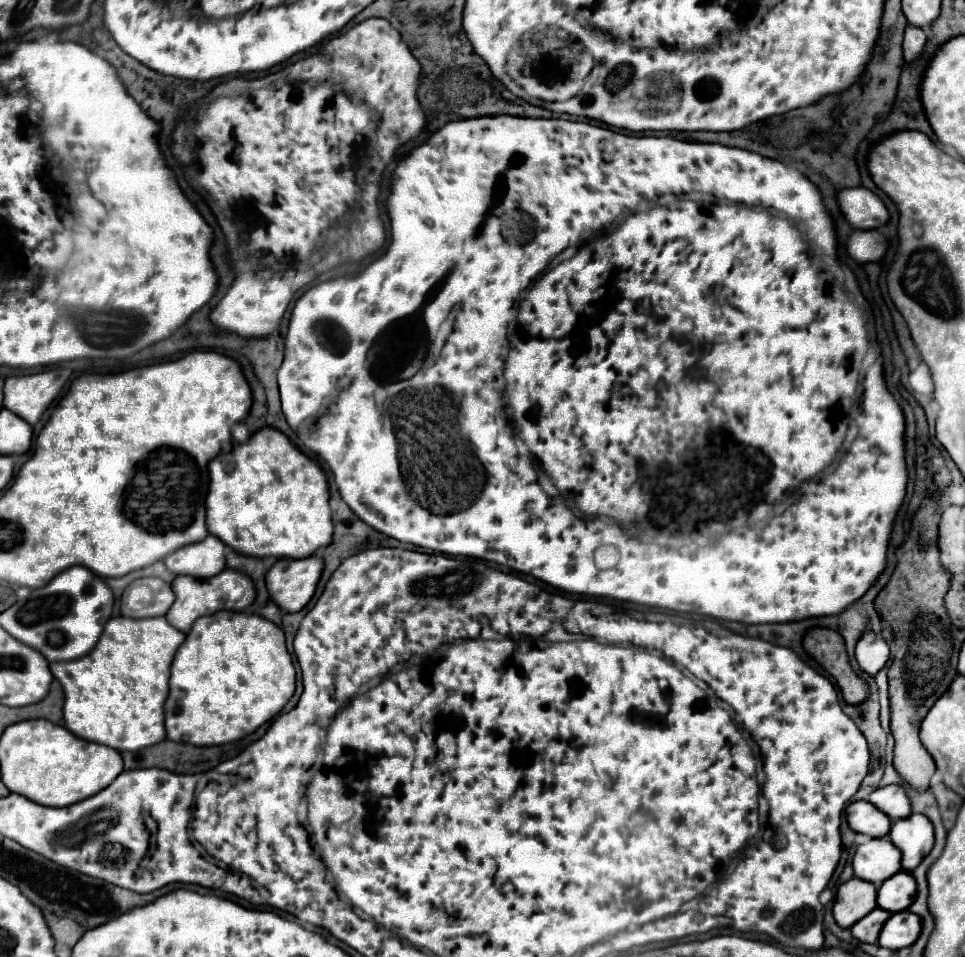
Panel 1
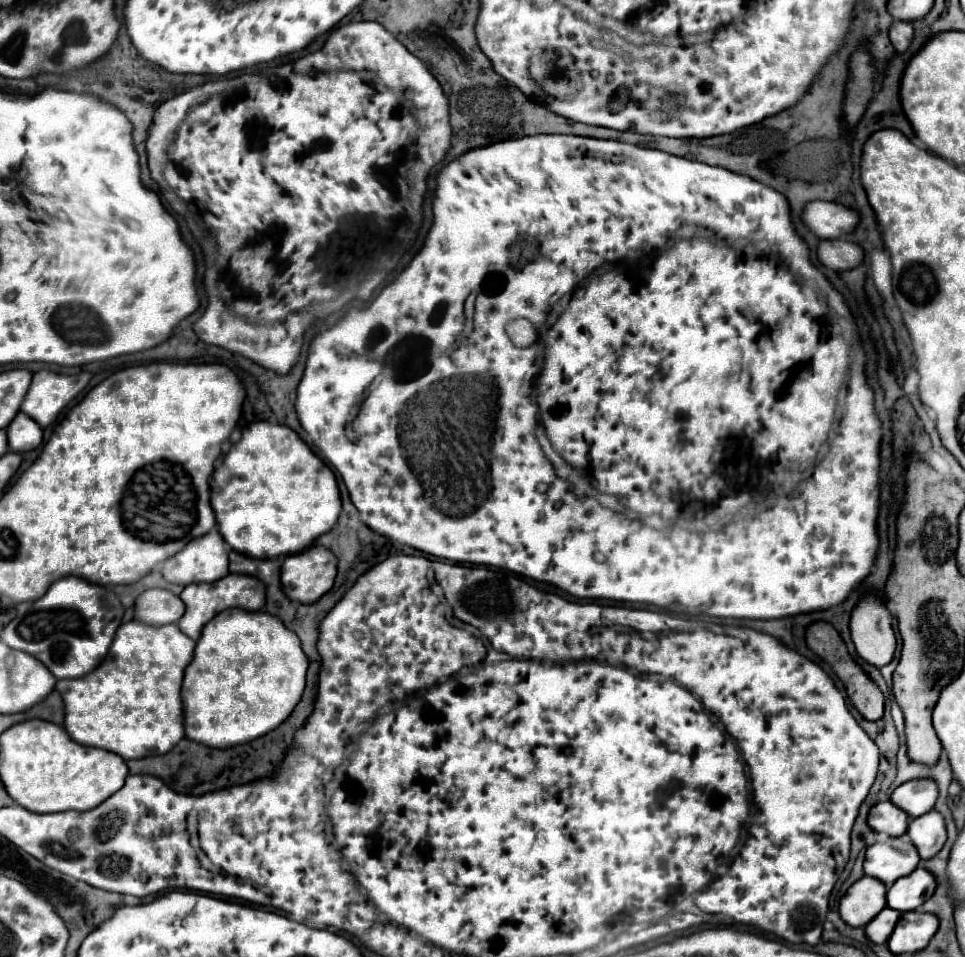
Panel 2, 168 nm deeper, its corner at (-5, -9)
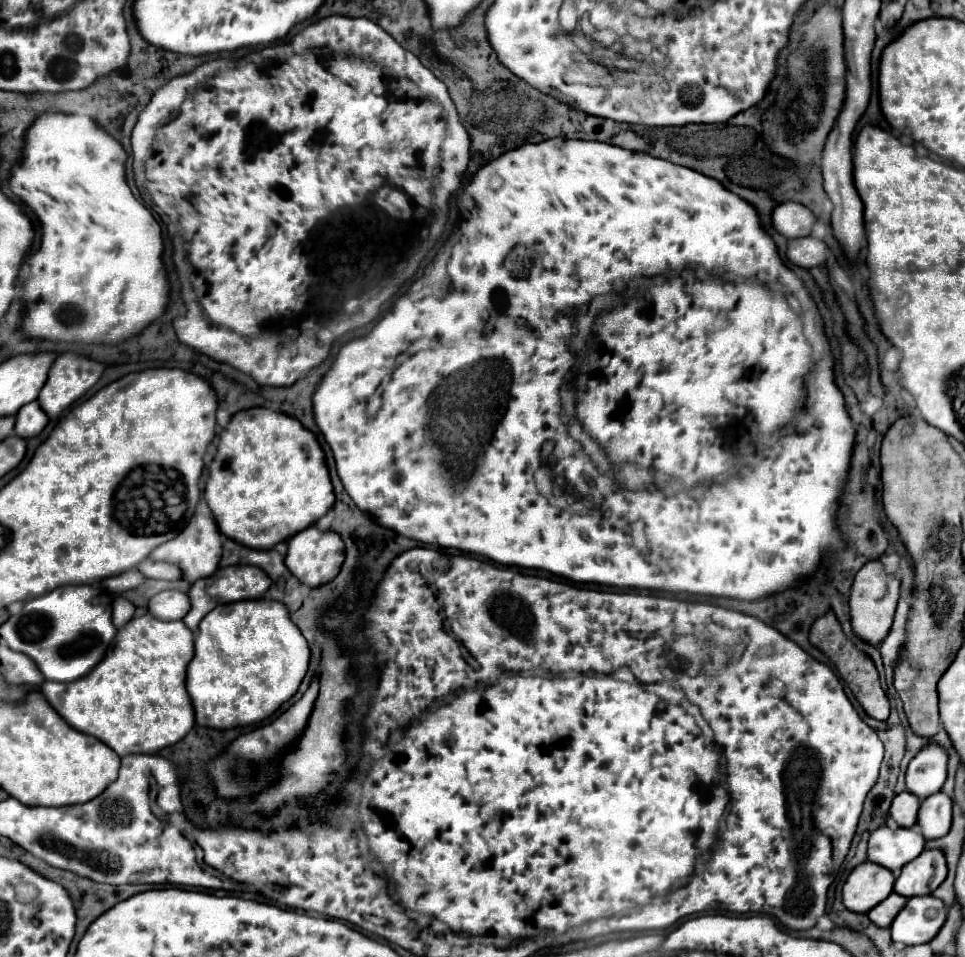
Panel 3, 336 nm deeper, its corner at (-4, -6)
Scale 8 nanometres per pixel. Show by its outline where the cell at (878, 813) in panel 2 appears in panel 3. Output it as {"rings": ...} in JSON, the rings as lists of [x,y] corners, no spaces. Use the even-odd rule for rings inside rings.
{"rings":[[[901,792],[893,798],[891,808],[889,808],[889,816],[903,828],[911,828],[917,822],[917,810],[919,810],[919,798],[909,794],[909,792]]]}

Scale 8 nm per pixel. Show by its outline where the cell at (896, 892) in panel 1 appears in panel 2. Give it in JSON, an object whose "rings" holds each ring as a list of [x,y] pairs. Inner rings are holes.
{"rings":[[[914,869],[914,873],[898,879],[888,889],[888,907],[896,909],[900,913],[918,909],[924,901],[932,897],[936,889],[936,877],[928,869]]]}

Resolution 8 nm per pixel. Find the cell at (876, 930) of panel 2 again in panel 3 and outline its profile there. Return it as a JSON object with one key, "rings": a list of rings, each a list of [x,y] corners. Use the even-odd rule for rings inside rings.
{"rings":[[[891,894],[889,898],[885,898],[881,904],[877,904],[873,910],[867,912],[869,920],[875,924],[875,926],[881,926],[881,928],[889,928],[891,922],[895,920],[895,916],[899,914],[899,910],[905,906],[905,898],[899,896],[899,894]]]}

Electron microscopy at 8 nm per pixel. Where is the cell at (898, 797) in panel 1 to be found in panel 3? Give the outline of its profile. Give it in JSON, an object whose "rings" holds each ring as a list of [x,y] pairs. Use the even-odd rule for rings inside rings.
{"rings":[[[931,744],[923,748],[909,764],[905,776],[905,790],[925,800],[941,792],[947,778],[947,754],[941,746]]]}

